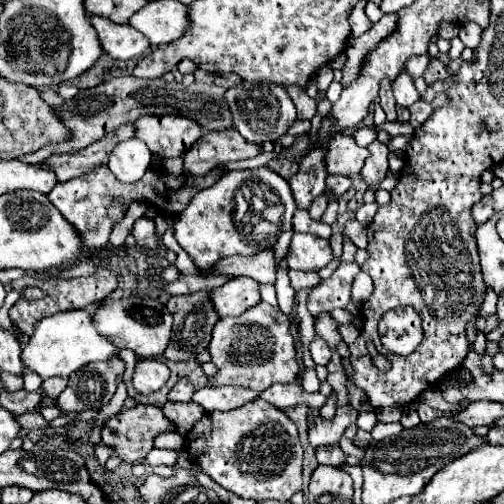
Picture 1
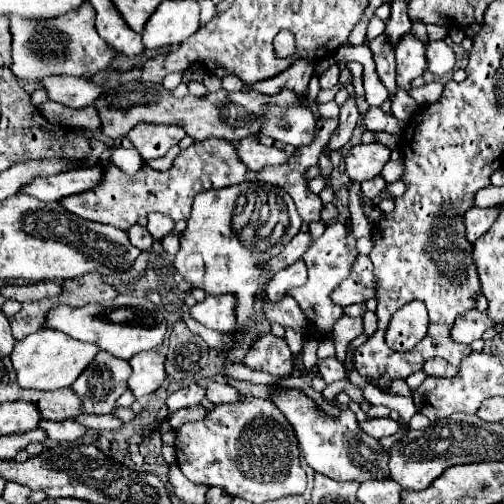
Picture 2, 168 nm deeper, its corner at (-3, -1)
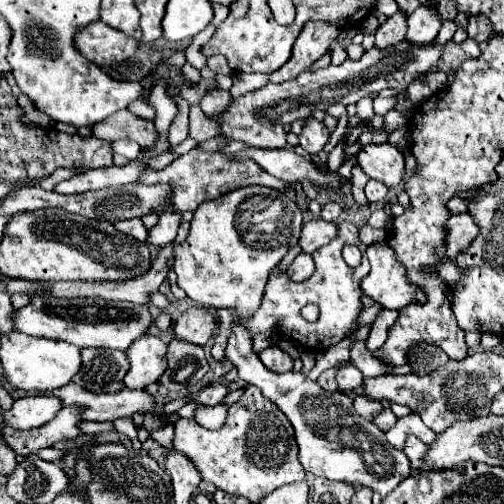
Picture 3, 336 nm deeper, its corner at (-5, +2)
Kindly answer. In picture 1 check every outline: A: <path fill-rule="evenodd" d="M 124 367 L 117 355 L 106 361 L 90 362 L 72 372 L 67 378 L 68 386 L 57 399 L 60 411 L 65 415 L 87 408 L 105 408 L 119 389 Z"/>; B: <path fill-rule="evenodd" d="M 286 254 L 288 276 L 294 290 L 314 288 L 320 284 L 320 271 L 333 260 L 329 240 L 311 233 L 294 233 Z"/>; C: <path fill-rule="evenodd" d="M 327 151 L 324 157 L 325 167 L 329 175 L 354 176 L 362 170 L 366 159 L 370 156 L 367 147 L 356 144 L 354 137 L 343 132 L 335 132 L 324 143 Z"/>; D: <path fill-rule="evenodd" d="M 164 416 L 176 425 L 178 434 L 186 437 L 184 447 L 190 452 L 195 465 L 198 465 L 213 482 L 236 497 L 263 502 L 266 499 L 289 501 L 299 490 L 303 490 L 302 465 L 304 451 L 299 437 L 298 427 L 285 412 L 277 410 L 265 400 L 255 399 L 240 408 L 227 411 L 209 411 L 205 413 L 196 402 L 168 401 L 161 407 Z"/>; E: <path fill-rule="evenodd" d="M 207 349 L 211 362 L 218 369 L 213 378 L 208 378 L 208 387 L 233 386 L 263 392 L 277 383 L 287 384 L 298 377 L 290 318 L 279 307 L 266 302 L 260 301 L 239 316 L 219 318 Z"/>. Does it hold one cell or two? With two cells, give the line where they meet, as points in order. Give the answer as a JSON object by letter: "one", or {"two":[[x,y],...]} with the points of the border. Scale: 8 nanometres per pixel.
{"A":"one","B":{"two":[[288,269],[296,268],[317,271]]},"C":"one","D":{"two":[[204,412],[193,425],[185,436]]},"E":"one"}

